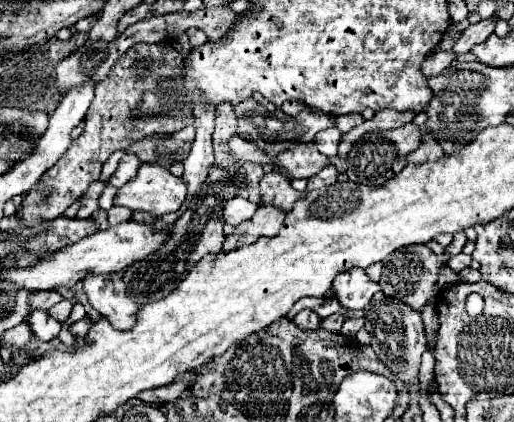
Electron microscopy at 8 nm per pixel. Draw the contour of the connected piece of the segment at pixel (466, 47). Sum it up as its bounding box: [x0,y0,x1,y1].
[454,17,496,57]

